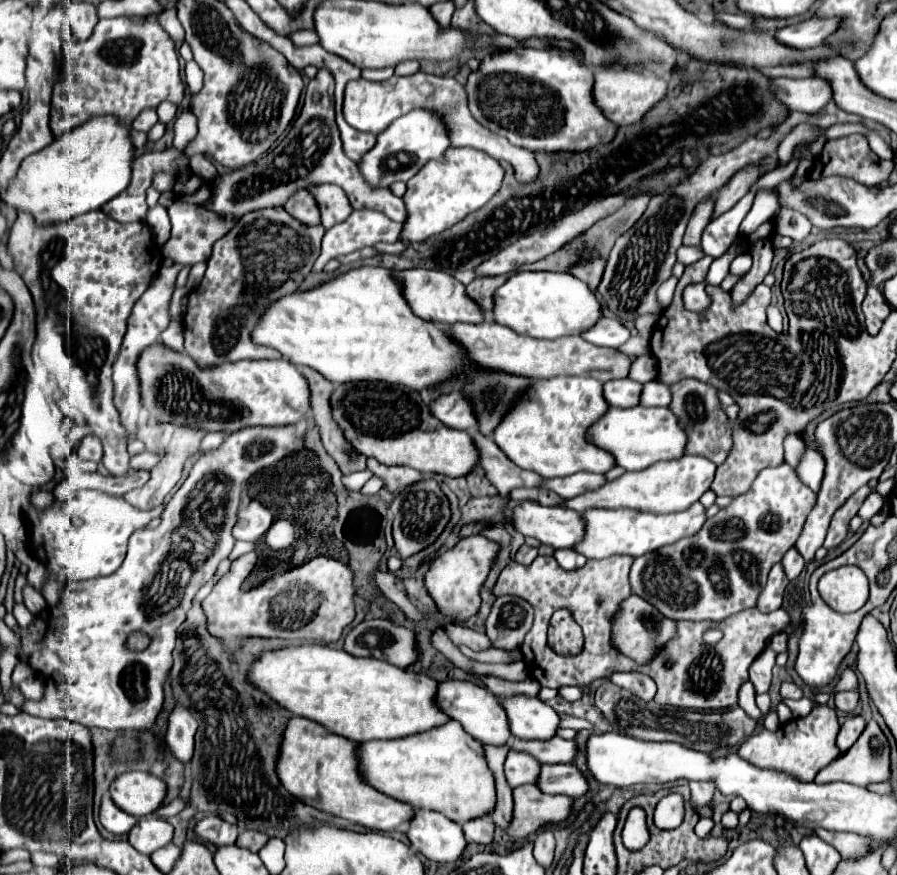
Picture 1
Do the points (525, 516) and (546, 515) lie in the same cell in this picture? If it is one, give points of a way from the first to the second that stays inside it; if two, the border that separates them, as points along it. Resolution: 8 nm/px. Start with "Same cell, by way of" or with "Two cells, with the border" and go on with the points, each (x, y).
Same cell, by way of (526, 515)

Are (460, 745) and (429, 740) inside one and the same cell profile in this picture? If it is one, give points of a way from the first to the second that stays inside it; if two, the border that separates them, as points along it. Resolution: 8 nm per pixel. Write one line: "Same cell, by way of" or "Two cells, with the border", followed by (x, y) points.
Same cell, by way of (443, 747)

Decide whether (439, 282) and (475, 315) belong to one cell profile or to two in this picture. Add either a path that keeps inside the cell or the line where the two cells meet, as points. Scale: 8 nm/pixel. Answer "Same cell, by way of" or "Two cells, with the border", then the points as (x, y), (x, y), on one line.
Same cell, by way of (448, 303)

